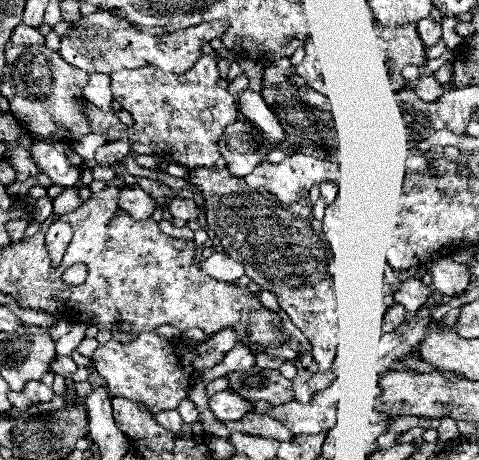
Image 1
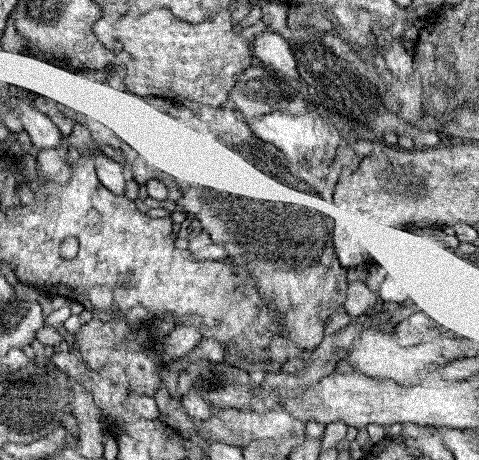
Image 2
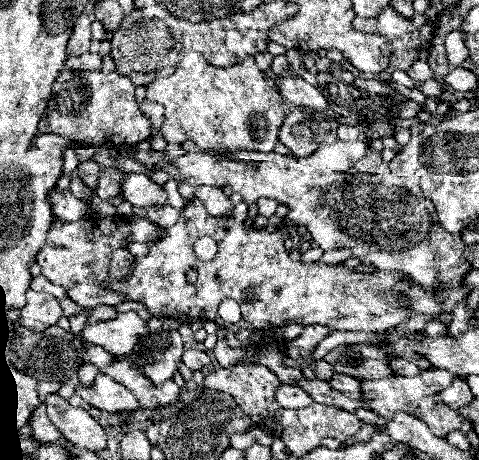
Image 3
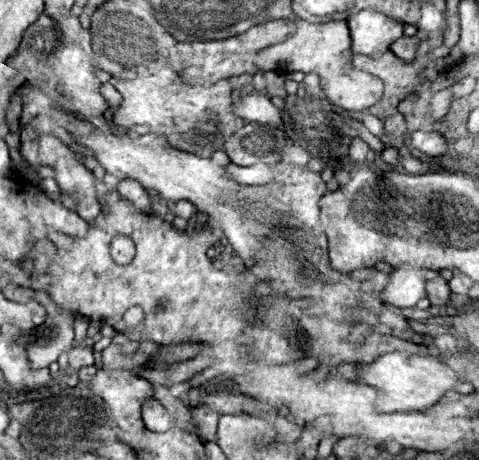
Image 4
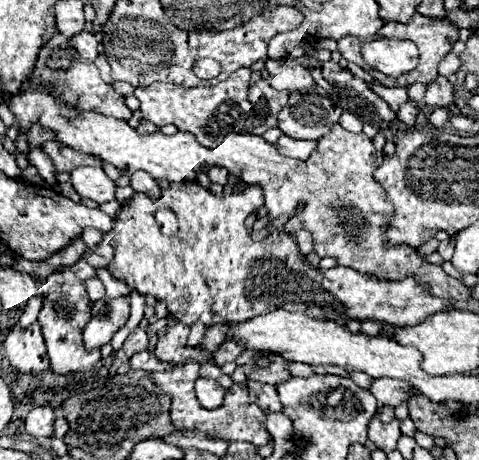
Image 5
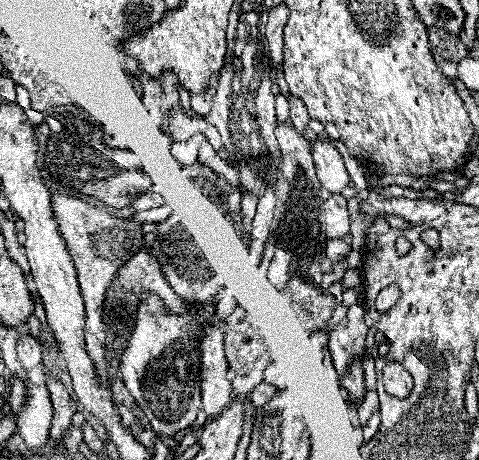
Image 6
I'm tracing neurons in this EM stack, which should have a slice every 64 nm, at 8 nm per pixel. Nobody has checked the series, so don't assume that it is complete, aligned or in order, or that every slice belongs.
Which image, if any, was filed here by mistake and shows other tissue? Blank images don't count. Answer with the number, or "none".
6

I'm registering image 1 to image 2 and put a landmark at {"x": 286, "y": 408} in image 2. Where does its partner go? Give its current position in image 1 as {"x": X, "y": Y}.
{"x": 317, "y": 400}

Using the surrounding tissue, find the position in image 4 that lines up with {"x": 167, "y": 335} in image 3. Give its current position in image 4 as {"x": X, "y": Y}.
{"x": 60, "y": 331}

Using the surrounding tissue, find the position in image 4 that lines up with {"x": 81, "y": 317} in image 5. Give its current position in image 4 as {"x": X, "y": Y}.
{"x": 25, "y": 338}

